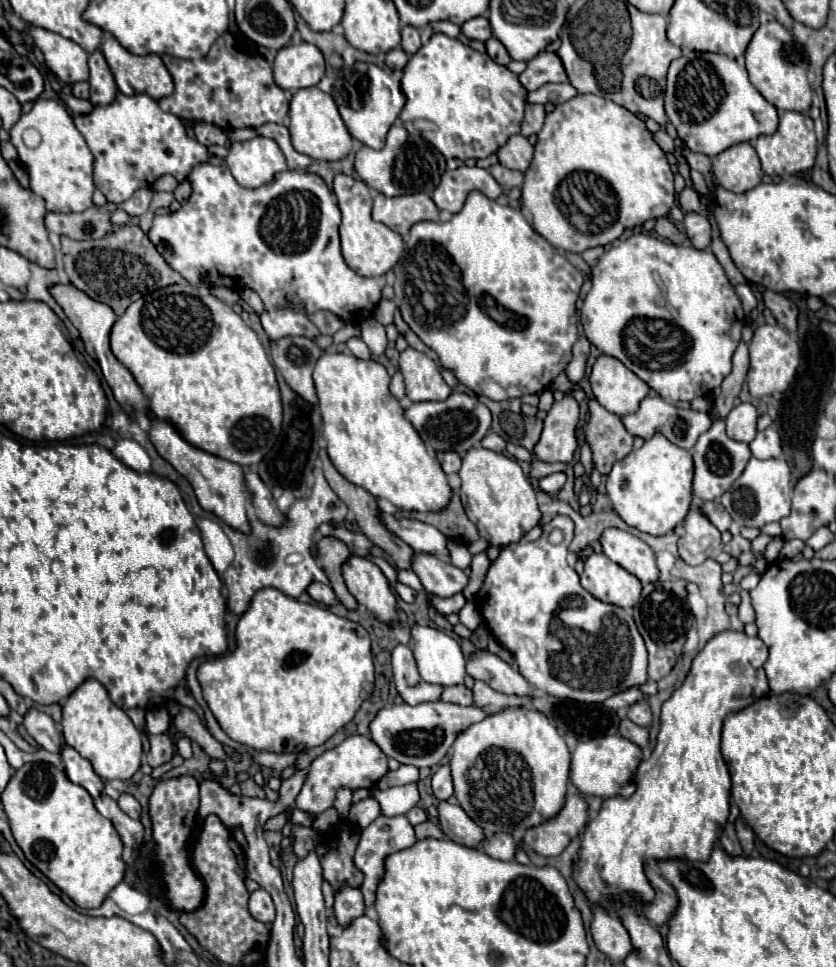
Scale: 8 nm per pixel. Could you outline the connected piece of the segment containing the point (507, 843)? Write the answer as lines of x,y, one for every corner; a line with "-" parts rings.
495,834
493,838
487,838
483,844
483,850
497,860
515,860
517,842
509,834

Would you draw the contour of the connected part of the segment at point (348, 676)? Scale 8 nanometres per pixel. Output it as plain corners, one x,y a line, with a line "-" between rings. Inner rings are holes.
263,588
261,592
257,592
251,600
251,606
249,610
241,616
239,624
237,624
237,650
231,652
231,654
225,654
225,656
219,656
215,660
209,660
209,662
203,662
197,670
197,680
203,688
203,698
209,706
209,710
213,712
213,716
217,718
219,726
227,732
229,738
233,738
235,742
241,742
253,750
259,750
259,752
277,752
277,754
283,754
283,752
303,752
307,748
315,748
315,746
321,746
325,744
337,730
341,730
345,724
349,724
353,720
353,716
357,714
357,710
361,708
361,704
371,696
373,692
373,656
371,656
371,638
367,634
367,630
357,624
357,622
351,622
347,618
341,618
337,614
333,614
331,610
323,608
323,606
315,606
315,604
305,604
305,602
299,602
295,598
289,598
285,596
283,592
277,592
275,588

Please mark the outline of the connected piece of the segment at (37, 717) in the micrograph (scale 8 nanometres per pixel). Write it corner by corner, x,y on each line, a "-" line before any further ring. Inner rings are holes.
29,708
29,712
23,716
23,726
35,738
35,742
41,748
45,748
49,752
59,752
61,750
63,740
55,732
55,724
47,714
39,712
37,708

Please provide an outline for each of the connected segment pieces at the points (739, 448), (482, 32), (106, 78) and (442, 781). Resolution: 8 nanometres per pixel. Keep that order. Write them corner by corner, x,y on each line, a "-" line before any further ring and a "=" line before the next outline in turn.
713,420
713,426
699,436
693,448
693,462
695,462
693,494
701,500
719,500
729,490
729,486
741,476
749,458
751,458
749,446
725,434
725,420
=
477,16
477,18
471,18
467,20
463,26
461,26
461,32
467,36
467,38
475,38
475,40
489,40
489,36
493,34
491,32
491,26
489,26
489,20
485,16
=
95,50
89,56
89,84
91,84
91,104
109,104
117,94
117,84
113,80
113,74
101,54
101,50
=
441,764
439,770
433,774
433,794
439,800
447,800
449,796
453,796
453,784
451,784
449,764

